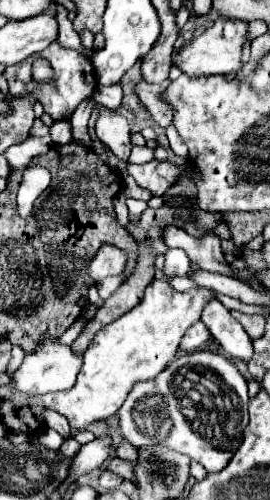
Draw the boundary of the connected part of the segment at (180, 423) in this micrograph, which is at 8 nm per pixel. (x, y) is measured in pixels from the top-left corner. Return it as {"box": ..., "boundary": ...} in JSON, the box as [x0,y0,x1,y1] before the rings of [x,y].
{"box":[119,350,249,472],"boundary":[[[197,350],[193,354],[177,356],[169,368],[165,368],[159,378],[137,382],[129,392],[127,400],[119,408],[119,426],[123,438],[127,438],[135,448],[163,444],[175,452],[187,454],[191,460],[205,466],[207,472],[219,472],[227,466],[233,452],[241,446],[243,430],[249,422],[247,416],[247,382],[239,370],[221,354],[209,350]]]}

